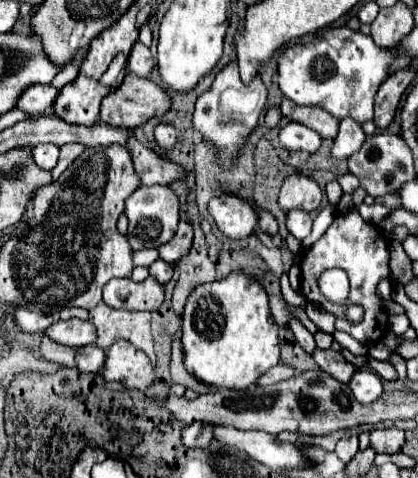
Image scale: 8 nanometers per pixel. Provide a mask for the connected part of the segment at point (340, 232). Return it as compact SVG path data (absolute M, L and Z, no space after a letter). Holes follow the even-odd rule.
M351 207L347 213L337 213L329 229L323 233L319 241L315 241L309 249L305 249L303 259L301 259L301 293L307 297L307 301L323 305L329 313L335 315L335 329L349 333L353 339L361 343L377 343L387 331L389 331L389 321L387 321L387 311L381 303L381 297L377 293L377 285L383 279L391 277L389 271L389 243L387 237L383 235L383 229L375 223L367 223L361 219L357 207ZM331 267L341 267L349 275L350 293L348 304L358 304L365 309L365 317L359 325L351 325L345 321L344 307L331 303L321 291L319 291L319 277L325 269Z

